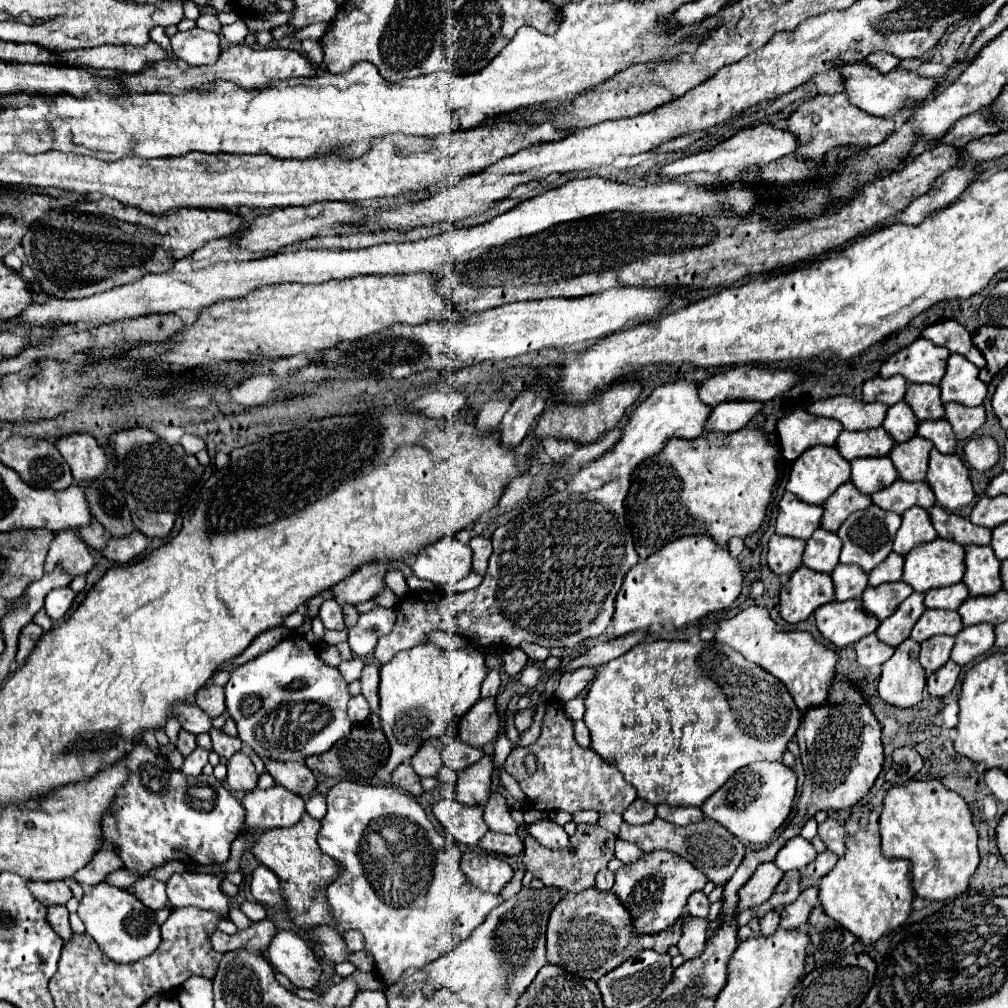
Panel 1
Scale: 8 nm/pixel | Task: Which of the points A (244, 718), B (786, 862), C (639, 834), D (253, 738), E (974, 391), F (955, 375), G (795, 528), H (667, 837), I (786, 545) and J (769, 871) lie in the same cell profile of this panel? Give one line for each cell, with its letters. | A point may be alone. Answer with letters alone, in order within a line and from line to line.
A D
B
C H
E F
G
I
J

